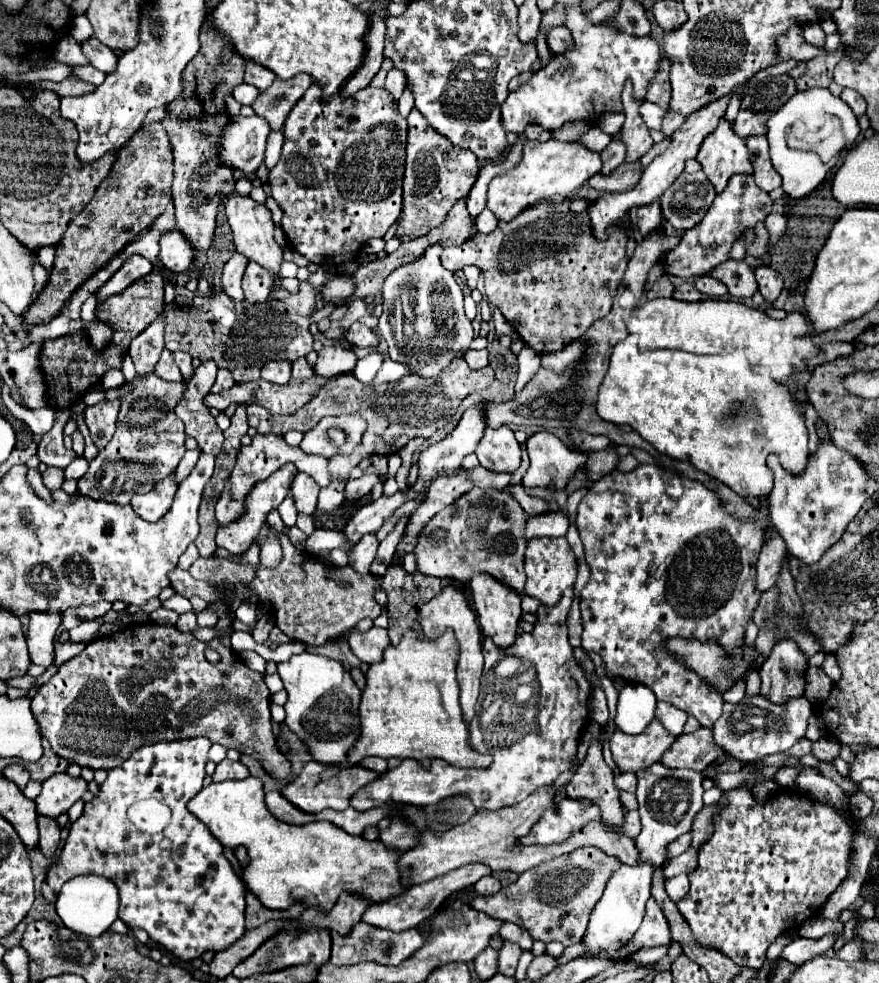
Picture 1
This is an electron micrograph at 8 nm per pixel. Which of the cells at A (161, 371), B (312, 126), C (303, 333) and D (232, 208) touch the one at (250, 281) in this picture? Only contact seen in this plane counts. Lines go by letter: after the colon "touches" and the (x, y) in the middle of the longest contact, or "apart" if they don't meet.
A: apart
B: apart
C: touches (254, 303)
D: touches (268, 272)

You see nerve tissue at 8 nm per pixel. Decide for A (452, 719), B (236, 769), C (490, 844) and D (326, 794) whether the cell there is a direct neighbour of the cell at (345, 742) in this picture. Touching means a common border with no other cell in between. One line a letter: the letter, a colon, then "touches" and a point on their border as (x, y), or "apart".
A: touches (358, 735)
B: apart
C: apart
D: touches (320, 762)

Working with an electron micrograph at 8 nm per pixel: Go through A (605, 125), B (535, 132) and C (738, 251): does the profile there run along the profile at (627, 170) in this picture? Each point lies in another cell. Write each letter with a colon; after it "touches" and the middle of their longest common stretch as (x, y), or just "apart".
A: apart
B: apart
C: apart

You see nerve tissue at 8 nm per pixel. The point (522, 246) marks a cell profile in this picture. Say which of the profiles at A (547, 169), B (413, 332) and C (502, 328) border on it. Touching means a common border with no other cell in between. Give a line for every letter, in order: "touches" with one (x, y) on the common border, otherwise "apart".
A: touches (535, 204)
B: touches (442, 265)
C: touches (506, 319)

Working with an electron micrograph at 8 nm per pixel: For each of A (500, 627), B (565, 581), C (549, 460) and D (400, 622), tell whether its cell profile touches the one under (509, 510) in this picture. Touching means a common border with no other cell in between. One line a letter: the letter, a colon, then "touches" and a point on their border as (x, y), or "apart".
A: touches (496, 580)
B: touches (524, 569)
C: apart
D: touches (430, 575)

